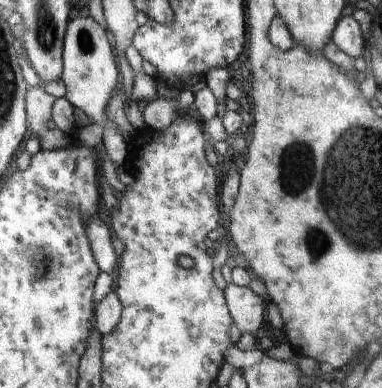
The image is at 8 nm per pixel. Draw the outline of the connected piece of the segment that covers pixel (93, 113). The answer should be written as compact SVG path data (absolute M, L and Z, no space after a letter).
M77 16L69 22L68 35L65 36L65 49L63 50L64 71L62 80L65 83L67 101L83 113L93 123L103 127L103 139L105 151L115 165L127 165L126 143L118 127L107 117L107 103L111 99L111 93L119 81L117 63L113 55L113 47L109 43L107 31L93 20L93 17Z

